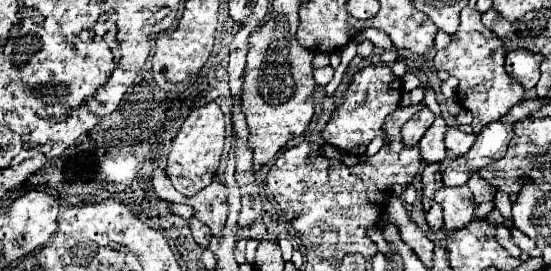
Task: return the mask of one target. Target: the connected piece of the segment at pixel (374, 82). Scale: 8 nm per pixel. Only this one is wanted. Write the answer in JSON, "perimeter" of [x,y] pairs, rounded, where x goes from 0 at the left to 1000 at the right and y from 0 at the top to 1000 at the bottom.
{"perimeter":[[[699,236],[666,244],[666,251],[652,258],[648,273],[637,280],[637,303],[623,347],[619,391],[612,391],[601,413],[601,435],[586,480],[586,517],[619,546],[630,568],[648,568],[648,576],[659,568],[666,531],[677,509],[684,509],[684,502],[699,509],[695,450],[699,450],[702,421],[710,421],[724,399],[728,332],[731,332],[728,295]]]}

